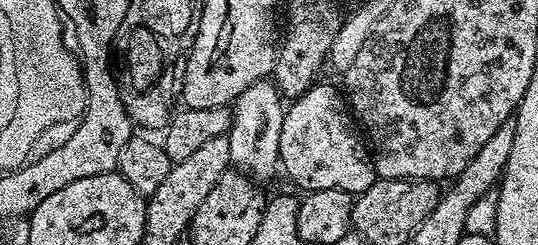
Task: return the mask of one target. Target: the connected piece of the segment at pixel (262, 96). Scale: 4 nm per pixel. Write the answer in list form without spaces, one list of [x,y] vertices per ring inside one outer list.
[[[271,80],[257,81],[232,103],[229,139],[230,164],[255,180],[270,178],[278,171],[280,131],[286,107],[277,86]]]

